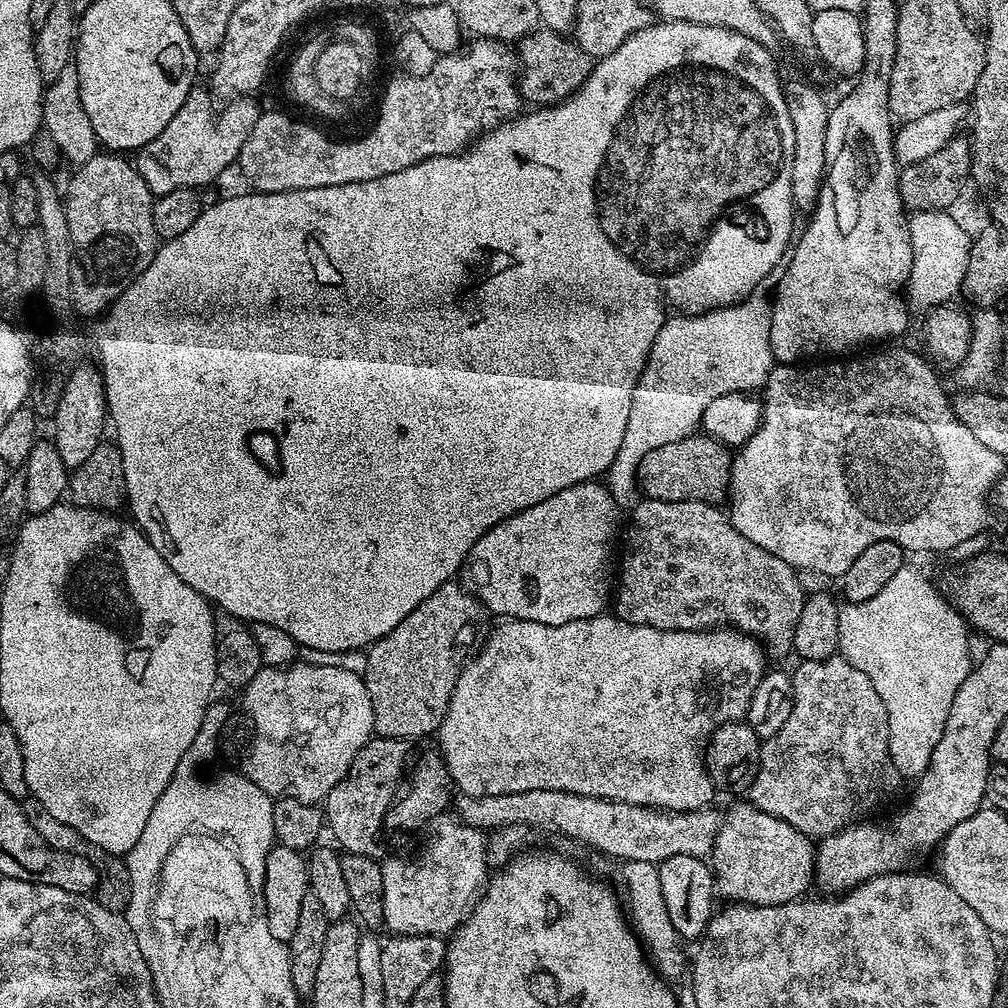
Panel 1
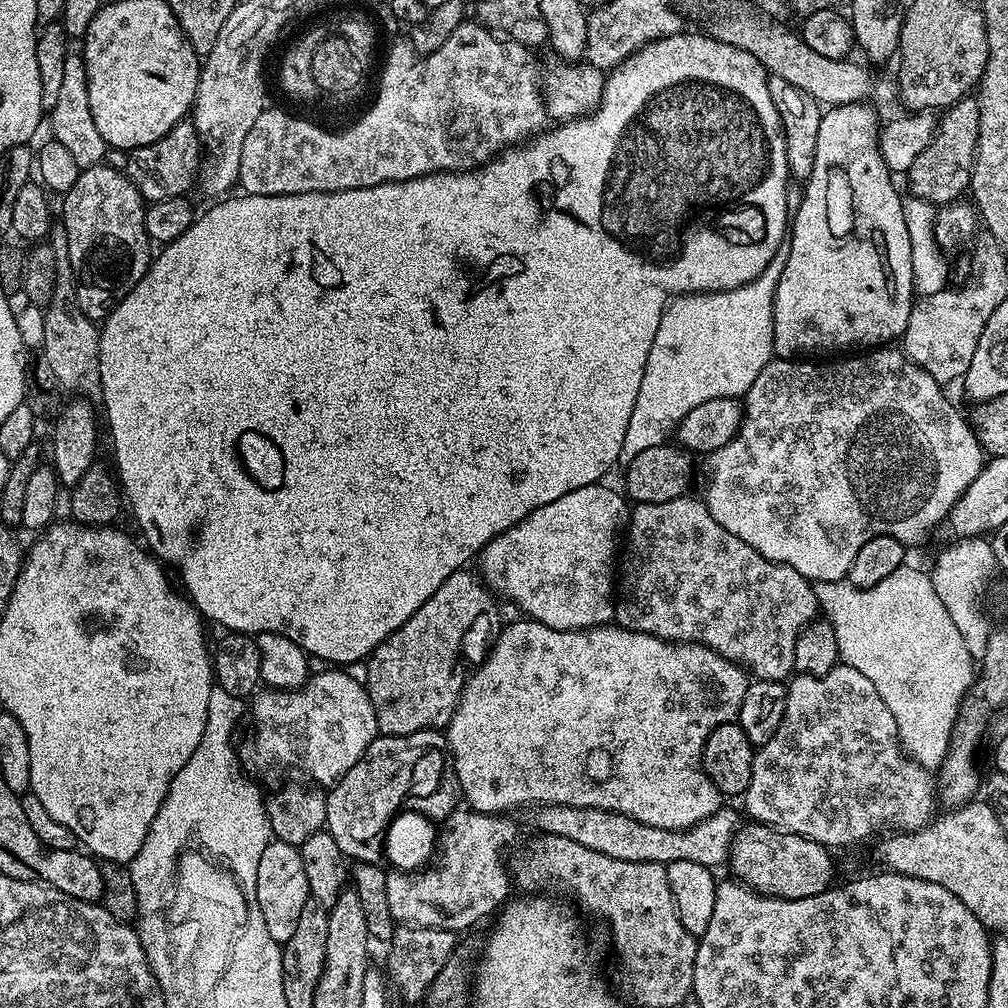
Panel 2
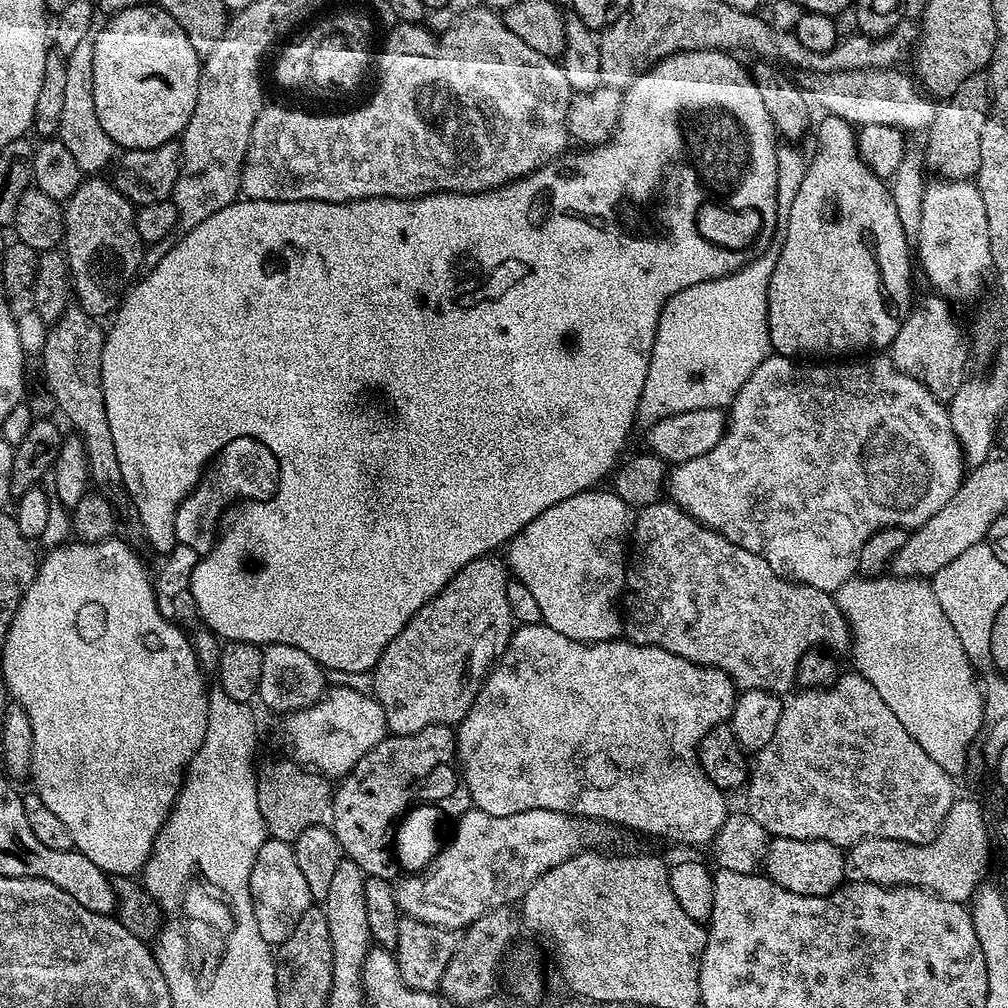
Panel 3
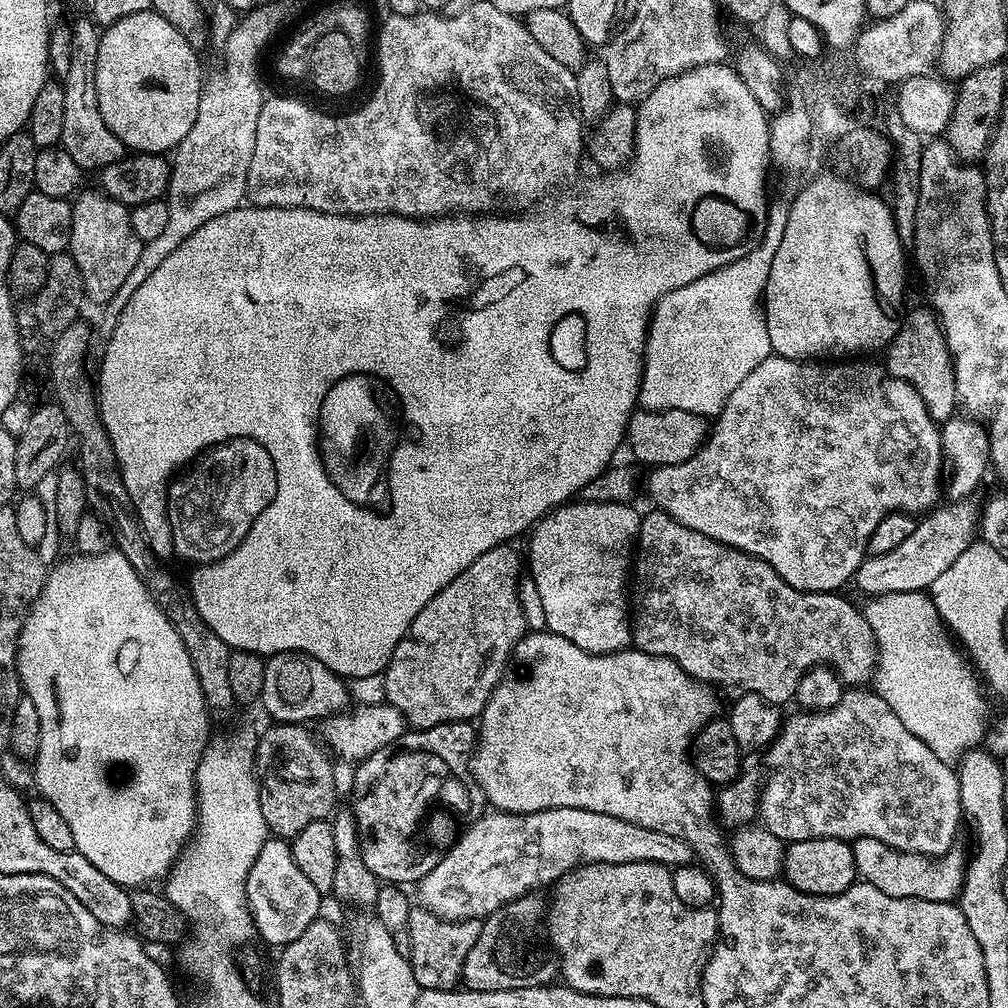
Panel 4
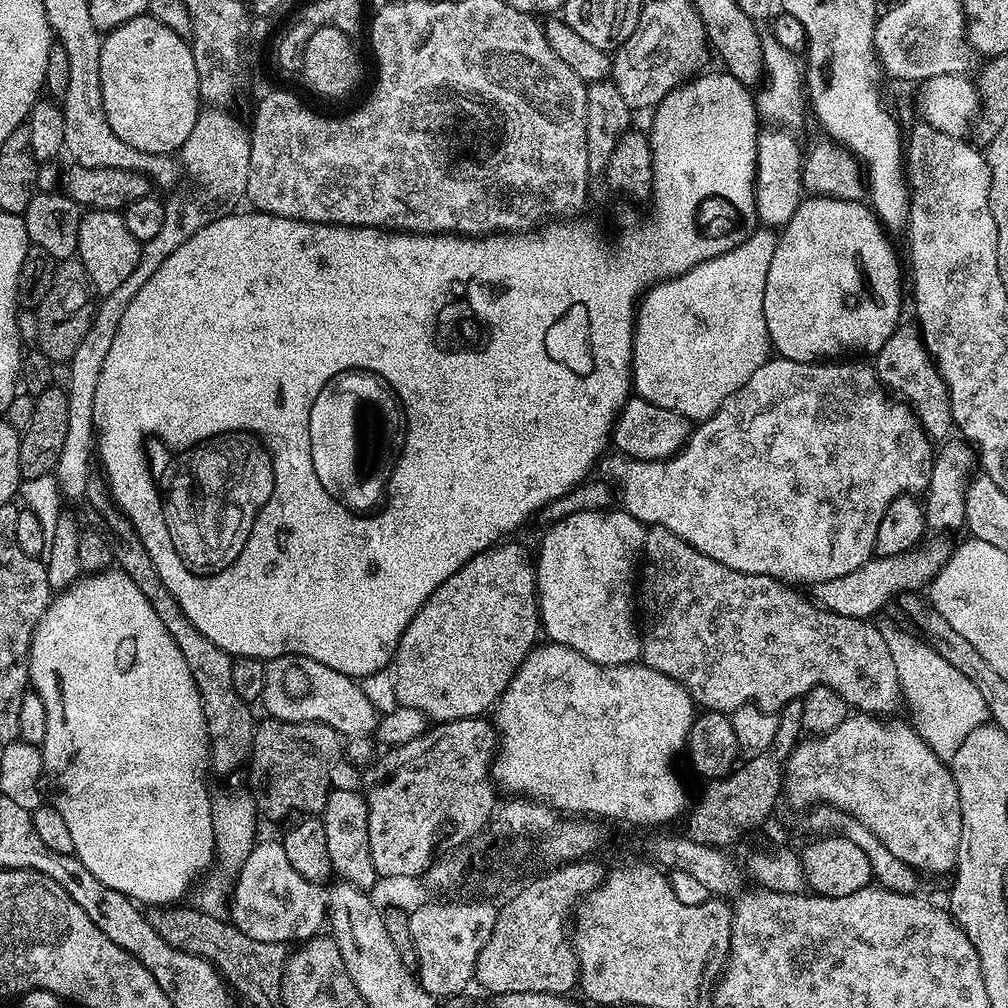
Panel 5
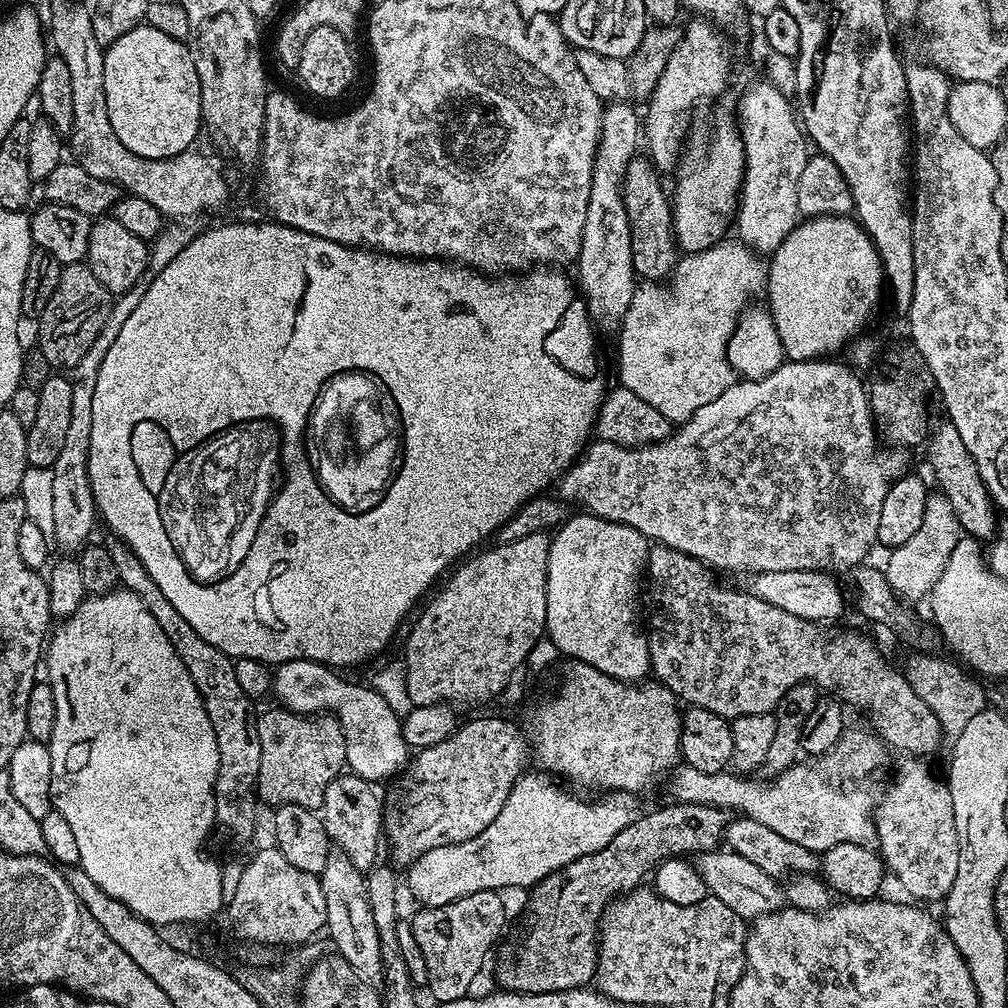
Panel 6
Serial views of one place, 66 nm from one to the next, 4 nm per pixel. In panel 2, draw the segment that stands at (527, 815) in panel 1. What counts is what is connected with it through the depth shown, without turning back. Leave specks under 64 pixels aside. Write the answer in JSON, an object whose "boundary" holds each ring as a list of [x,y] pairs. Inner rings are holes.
{"boundary":[[[549,804],[539,807],[535,812],[534,822],[545,835],[566,837],[589,847],[590,850],[597,850],[623,861],[654,862],[665,866],[674,861],[688,861],[718,868],[718,865],[727,861],[732,840],[742,826],[741,811],[728,806],[722,806],[710,818],[682,831],[662,830],[661,827],[647,826],[628,815],[592,807]]]}

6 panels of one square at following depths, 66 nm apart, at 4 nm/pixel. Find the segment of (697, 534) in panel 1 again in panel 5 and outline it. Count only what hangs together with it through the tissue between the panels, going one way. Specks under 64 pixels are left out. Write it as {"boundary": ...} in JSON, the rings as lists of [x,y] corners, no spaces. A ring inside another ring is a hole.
{"boundary":[[[652,526],[644,533],[644,550],[642,553],[642,565],[644,573],[638,576],[638,608],[644,611],[644,624],[642,620],[642,639],[640,651],[643,663],[649,664],[654,670],[674,678],[692,696],[693,701],[701,709],[709,712],[723,712],[731,714],[747,704],[754,704],[756,707],[767,712],[779,713],[791,700],[799,700],[810,691],[816,684],[825,684],[830,690],[834,690],[841,696],[849,709],[859,710],[869,714],[888,714],[896,707],[901,707],[902,697],[900,695],[900,683],[898,672],[894,670],[894,658],[890,658],[890,646],[887,635],[872,625],[871,619],[859,620],[842,614],[827,612],[824,608],[817,606],[807,595],[799,596],[799,591],[792,589],[789,585],[773,580],[771,576],[755,576],[749,572],[739,572],[730,566],[722,566],[722,562],[714,562],[706,554],[694,550],[682,538],[670,534],[670,530],[659,526]]]}

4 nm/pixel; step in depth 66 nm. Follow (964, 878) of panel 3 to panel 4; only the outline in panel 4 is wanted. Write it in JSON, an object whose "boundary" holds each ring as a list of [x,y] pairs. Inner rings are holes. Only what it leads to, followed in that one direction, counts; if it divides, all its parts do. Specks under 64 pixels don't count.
{"boundary":[[[869,836],[858,837],[851,841],[851,846],[859,879],[882,890],[882,894],[890,894],[894,898],[909,896],[930,902],[952,902],[959,897],[966,867],[965,853],[960,853],[959,847],[954,846],[946,854],[931,857],[899,852]]]}

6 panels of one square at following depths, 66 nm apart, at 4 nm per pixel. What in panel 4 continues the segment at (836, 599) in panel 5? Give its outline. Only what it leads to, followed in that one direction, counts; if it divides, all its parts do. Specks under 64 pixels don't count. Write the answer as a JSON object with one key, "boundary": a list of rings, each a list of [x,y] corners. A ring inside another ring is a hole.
{"boundary":[[[967,498],[945,503],[945,508],[937,506],[931,509],[923,518],[916,520],[914,534],[894,546],[894,550],[868,556],[858,566],[854,577],[857,590],[871,598],[895,592],[922,592],[931,588],[933,582],[977,539],[978,508],[972,502]]]}

